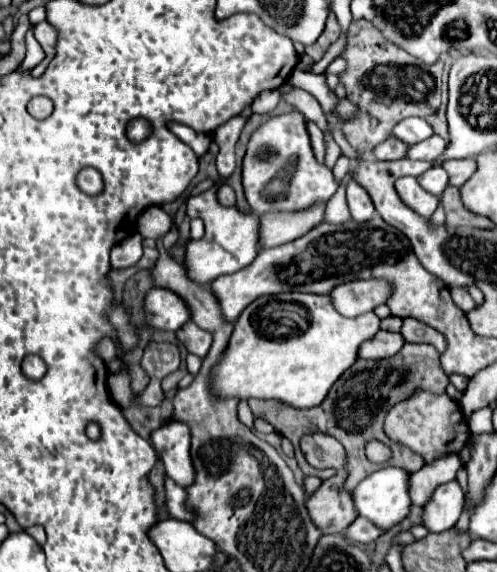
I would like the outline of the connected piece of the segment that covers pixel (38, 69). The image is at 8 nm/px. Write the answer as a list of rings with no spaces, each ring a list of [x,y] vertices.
[[[39,22],[39,24],[35,24],[35,26],[33,26],[33,36],[35,36],[35,40],[43,46],[43,50],[46,54],[44,60],[35,67],[35,70],[33,70],[33,72],[30,71],[30,74],[39,75],[43,72],[43,66],[45,66],[45,64],[48,66],[49,62],[55,55],[53,26],[51,26],[51,24],[47,24],[47,22]]]

